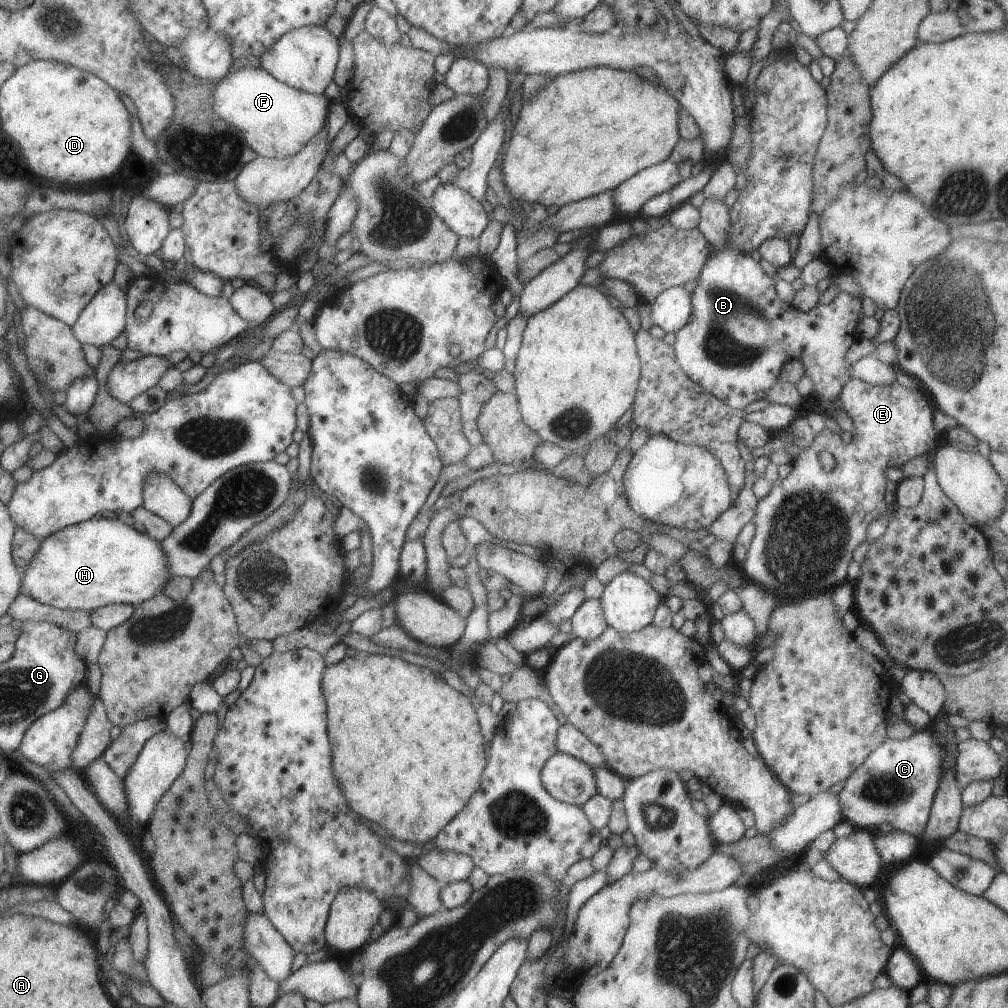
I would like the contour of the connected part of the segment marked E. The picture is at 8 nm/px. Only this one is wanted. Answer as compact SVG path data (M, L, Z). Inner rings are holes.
M852 377L849 379L840 390L840 401L842 410L847 413L850 418L850 424L854 428L853 433L856 436L835 434L830 432L826 428L822 432L815 434L814 439L810 446L806 450L800 451L796 460L791 464L794 468L787 477L780 479L777 478L772 482L772 488L770 492L764 496L762 499L758 500L756 504L756 515L752 518L752 523L755 525L755 532L753 538L749 541L747 545L746 558L742 562L742 568L745 578L749 582L755 584L759 583L760 587L766 588L766 591L774 592L774 595L779 601L783 599L800 599L805 595L812 595L813 593L818 593L821 591L833 590L836 586L839 586L847 582L846 570L847 564L851 559L851 552L853 549L865 539L865 528L878 516L881 516L887 511L888 504L883 500L883 494L885 494L885 484L887 484L887 479L885 479L883 471L886 468L898 467L907 462L910 458L922 455L931 454L935 450L935 434L933 431L933 410L929 406L929 402L923 398L919 390L913 391L908 390L904 386L899 385L897 382L891 384L891 386L883 385L872 385L866 383L862 378ZM821 450L827 450L831 456L833 456L835 465L831 471L823 471L821 468L821 463L819 463L819 452Z

